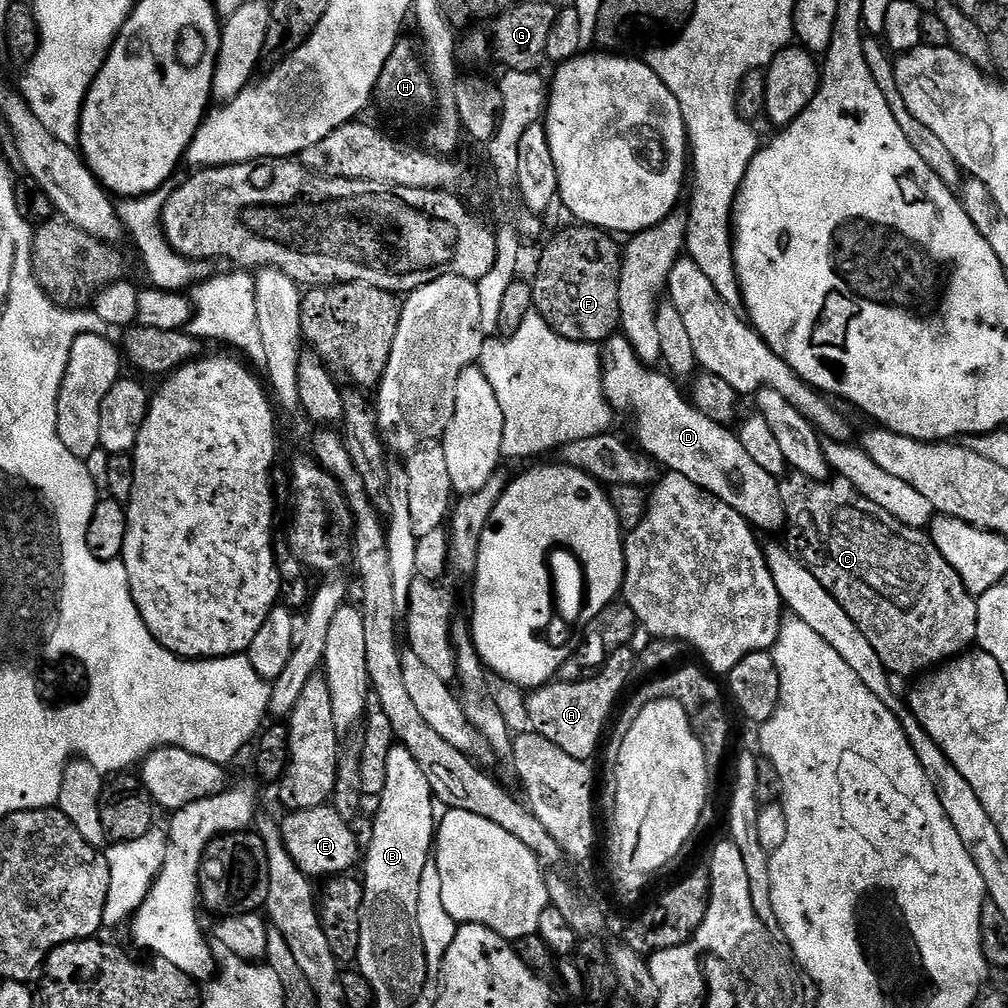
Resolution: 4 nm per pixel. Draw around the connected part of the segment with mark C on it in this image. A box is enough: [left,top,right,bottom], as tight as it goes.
[779,471,977,678]

